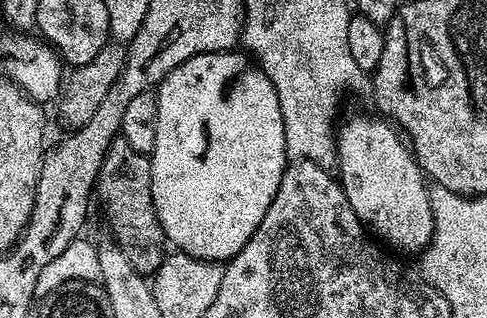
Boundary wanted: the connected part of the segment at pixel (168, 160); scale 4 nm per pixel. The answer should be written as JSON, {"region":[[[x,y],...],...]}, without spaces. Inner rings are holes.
{"region":[[[223,52],[220,54],[201,54],[184,60],[156,87],[158,100],[158,120],[156,122],[156,144],[153,154],[149,155],[150,167],[152,168],[152,200],[156,208],[156,216],[162,225],[162,231],[166,234],[167,243],[175,251],[190,254],[193,258],[202,258],[205,262],[216,262],[219,264],[229,263],[248,244],[250,237],[256,232],[260,220],[268,212],[276,192],[280,188],[282,174],[286,171],[288,159],[286,156],[286,133],[284,132],[284,120],[280,112],[280,100],[276,96],[276,88],[272,80],[264,71],[258,69],[257,65],[245,53]]]}

